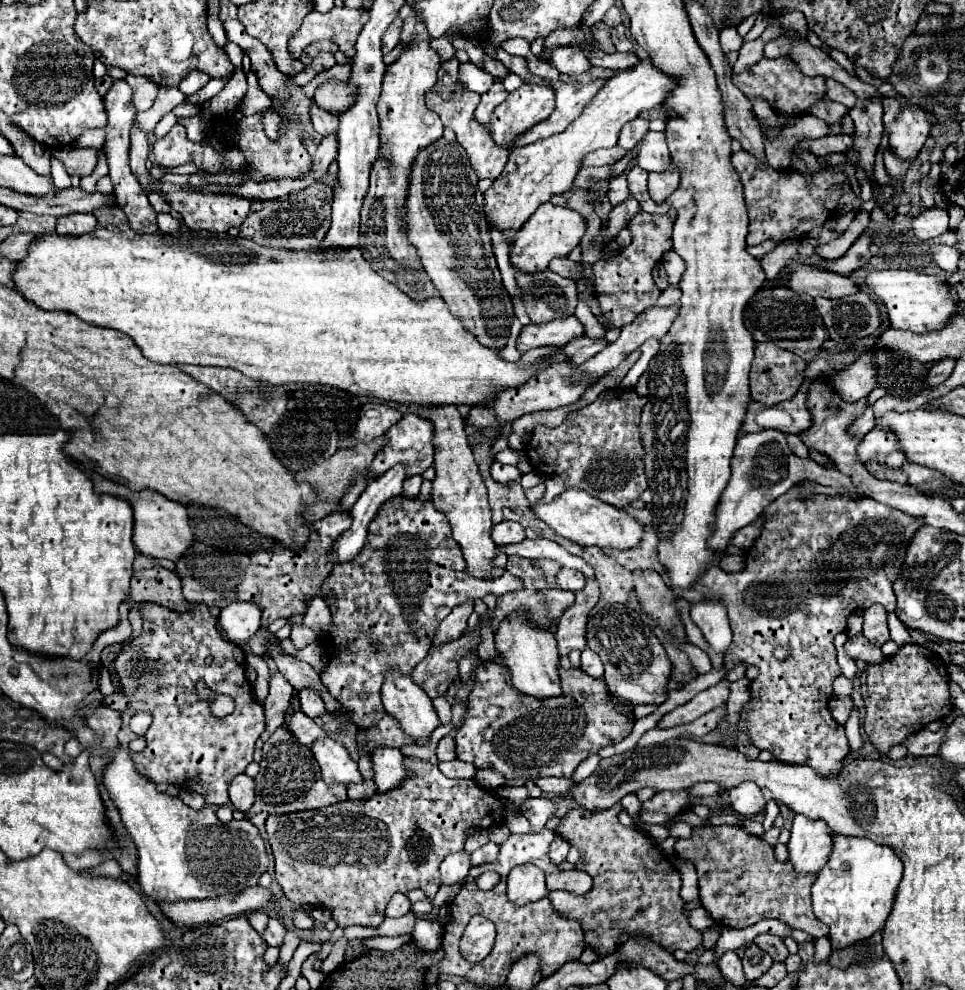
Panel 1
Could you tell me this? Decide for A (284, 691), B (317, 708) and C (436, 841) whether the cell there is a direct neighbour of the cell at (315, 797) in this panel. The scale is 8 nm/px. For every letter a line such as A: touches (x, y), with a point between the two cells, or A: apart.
A: touches (274, 732)
B: apart
C: touches (306, 809)

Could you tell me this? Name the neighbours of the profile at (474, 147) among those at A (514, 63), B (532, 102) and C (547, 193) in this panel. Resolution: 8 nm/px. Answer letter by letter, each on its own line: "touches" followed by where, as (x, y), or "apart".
A: apart
B: touches (495, 141)
C: touches (504, 166)

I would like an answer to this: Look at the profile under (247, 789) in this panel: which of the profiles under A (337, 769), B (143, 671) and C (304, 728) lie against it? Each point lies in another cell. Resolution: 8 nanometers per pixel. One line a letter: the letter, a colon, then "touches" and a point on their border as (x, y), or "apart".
A: apart
B: touches (229, 785)
C: apart

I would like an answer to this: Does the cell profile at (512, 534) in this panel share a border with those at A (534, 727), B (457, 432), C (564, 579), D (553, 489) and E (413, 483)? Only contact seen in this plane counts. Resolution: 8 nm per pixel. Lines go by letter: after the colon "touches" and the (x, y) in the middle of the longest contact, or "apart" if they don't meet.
A: apart
B: touches (491, 537)
C: apart
D: apart
E: apart

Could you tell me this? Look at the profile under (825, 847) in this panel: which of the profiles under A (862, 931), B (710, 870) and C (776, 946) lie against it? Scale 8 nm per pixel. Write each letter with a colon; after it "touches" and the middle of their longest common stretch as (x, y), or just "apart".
A: touches (828, 856)
B: touches (800, 873)
C: apart

